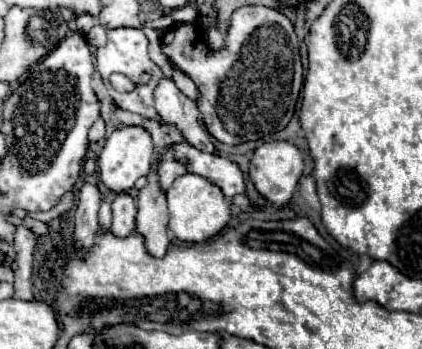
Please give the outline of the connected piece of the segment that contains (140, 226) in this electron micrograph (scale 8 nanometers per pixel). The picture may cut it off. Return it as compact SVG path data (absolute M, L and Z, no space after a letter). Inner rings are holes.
M159 162L151 164L151 170L147 174L147 186L139 190L137 204L137 226L135 230L145 236L145 244L151 256L161 258L167 252L167 246L171 244L167 234L169 214L167 214L167 200L165 192L159 186Z

